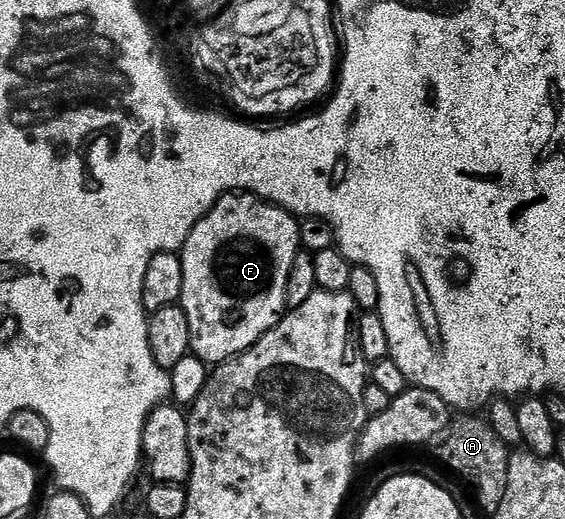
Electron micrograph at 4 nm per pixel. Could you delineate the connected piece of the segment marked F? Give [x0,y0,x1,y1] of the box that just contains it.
[178,192,301,364]

